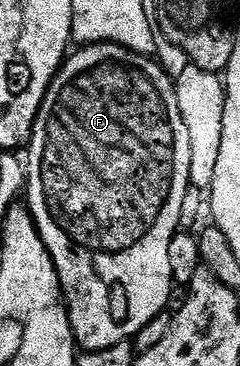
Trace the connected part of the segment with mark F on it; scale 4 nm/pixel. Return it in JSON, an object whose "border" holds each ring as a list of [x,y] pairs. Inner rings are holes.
{"border":[[[98,42],[95,46],[75,49],[62,63],[62,69],[58,71],[44,96],[42,107],[34,121],[34,130],[30,134],[29,150],[30,162],[28,160],[25,167],[24,202],[30,217],[34,219],[34,227],[45,250],[54,262],[54,271],[62,285],[62,297],[66,312],[70,315],[70,331],[74,334],[75,343],[82,350],[99,350],[133,339],[146,327],[148,320],[163,313],[169,304],[172,279],[171,269],[168,268],[168,244],[172,244],[174,235],[179,233],[181,204],[191,189],[188,128],[184,128],[184,120],[180,116],[175,83],[162,71],[153,57],[137,54],[123,46]]]}

